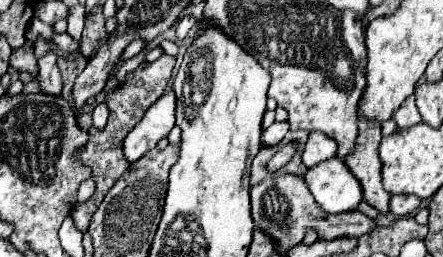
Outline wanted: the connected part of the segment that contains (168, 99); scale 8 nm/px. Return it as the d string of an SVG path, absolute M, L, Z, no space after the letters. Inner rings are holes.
M173 90L165 92L143 116L143 120L125 136L123 154L129 164L137 162L149 150L157 146L161 138L169 134L175 126L175 94Z

